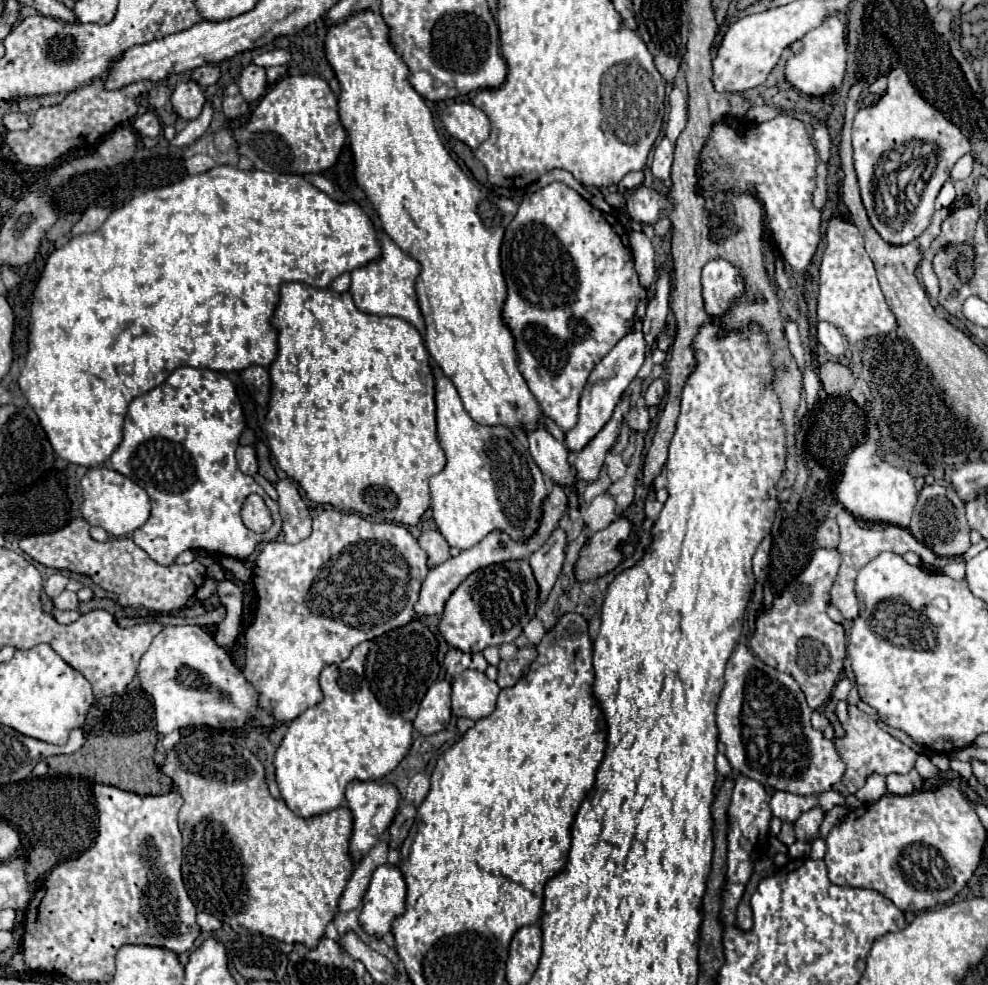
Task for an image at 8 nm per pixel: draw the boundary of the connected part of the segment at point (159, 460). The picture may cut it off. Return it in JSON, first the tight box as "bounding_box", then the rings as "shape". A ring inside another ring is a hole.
{"bounding_box":[110,367,282,565],"shape":[[[178,367],[170,373],[170,377],[162,385],[132,399],[124,419],[124,439],[112,453],[110,467],[122,473],[124,477],[132,479],[142,489],[146,489],[150,497],[152,503],[150,519],[132,533],[132,539],[156,563],[170,565],[174,563],[176,555],[180,555],[186,549],[206,549],[234,559],[246,559],[256,549],[258,543],[274,541],[276,535],[280,533],[282,517],[278,513],[278,503],[270,499],[266,491],[252,477],[244,475],[238,469],[234,451],[238,447],[238,437],[244,431],[244,427],[246,423],[236,389],[232,381],[218,371]],[[250,493],[258,493],[272,513],[274,525],[266,533],[250,531],[240,519],[244,497],[248,497]]]}

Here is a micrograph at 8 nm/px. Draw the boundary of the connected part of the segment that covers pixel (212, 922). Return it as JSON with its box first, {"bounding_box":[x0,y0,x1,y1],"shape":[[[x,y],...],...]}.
{"bounding_box":[196,912,220,931],"shape":[[[198,912],[196,921],[204,931],[216,931],[218,925],[220,925],[220,921],[216,917],[212,917],[212,915],[204,912]]]}

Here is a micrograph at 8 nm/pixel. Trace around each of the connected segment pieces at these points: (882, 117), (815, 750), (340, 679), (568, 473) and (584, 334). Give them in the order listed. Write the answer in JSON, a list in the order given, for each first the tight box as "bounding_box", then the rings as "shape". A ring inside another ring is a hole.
[{"bounding_box":[852,67,970,245],"shape":[[[895,67],[888,73],[888,87],[884,91],[884,95],[880,97],[880,101],[876,105],[870,107],[860,107],[854,119],[854,131],[852,131],[852,145],[854,145],[854,167],[858,173],[858,183],[860,183],[860,191],[862,191],[862,203],[868,211],[870,223],[874,225],[874,229],[880,233],[880,237],[890,243],[890,245],[906,245],[910,241],[914,241],[918,235],[922,235],[926,231],[926,227],[932,221],[934,215],[934,199],[940,191],[940,187],[944,185],[944,181],[950,179],[950,171],[954,167],[954,163],[970,153],[970,143],[968,139],[962,135],[962,131],[952,125],[940,111],[936,111],[932,105],[928,105],[918,91],[914,89],[914,85],[908,81],[908,75],[902,67]],[[912,139],[920,139],[920,141],[930,141],[936,143],[938,149],[938,165],[932,173],[932,177],[926,181],[920,203],[916,207],[916,211],[909,214],[906,223],[900,229],[894,229],[886,223],[882,223],[874,211],[874,195],[872,195],[872,177],[874,177],[874,167],[880,161],[880,157],[890,151],[890,149],[898,149],[900,145],[912,141]]]},{"bounding_box":[716,645,846,795],"shape":[[[738,645],[726,665],[724,679],[726,685],[716,709],[716,721],[720,741],[726,747],[726,759],[730,761],[732,769],[762,783],[770,791],[788,791],[792,795],[820,795],[830,791],[842,779],[846,765],[834,747],[834,739],[826,739],[822,731],[812,727],[812,709],[808,707],[802,689],[788,673],[760,661],[746,645]]]},{"bounding_box":[274,617,440,819],"shape":[[[420,617],[404,627],[360,643],[352,649],[348,659],[338,665],[328,665],[322,671],[324,699],[290,723],[274,757],[276,781],[282,799],[296,815],[308,819],[338,809],[344,801],[344,789],[352,779],[378,781],[406,757],[412,747],[412,721],[418,713],[420,699],[426,695],[430,685],[436,683],[440,673],[436,653],[438,639],[428,629],[424,617]]]},{"bounding_box":[526,427,572,483],"shape":[[[546,427],[526,431],[526,439],[528,451],[544,475],[548,475],[554,483],[572,483],[572,467],[568,463],[564,443],[558,443]]]},{"bounding_box":[500,181,650,433],"shape":[[[554,181],[538,191],[534,191],[532,195],[524,197],[516,217],[510,221],[506,233],[504,233],[504,241],[502,241],[502,249],[500,249],[500,259],[502,259],[502,273],[504,273],[504,281],[506,281],[506,301],[502,305],[502,321],[506,323],[506,327],[510,329],[512,337],[514,337],[514,345],[516,345],[516,357],[518,357],[518,369],[522,373],[522,377],[526,379],[534,399],[538,401],[538,405],[542,407],[542,413],[550,419],[554,419],[558,423],[558,427],[566,433],[570,431],[576,421],[578,421],[578,401],[582,395],[582,389],[592,373],[592,369],[596,367],[596,363],[602,361],[604,355],[608,355],[608,351],[628,333],[630,325],[632,325],[632,317],[634,311],[638,307],[638,301],[648,301],[650,291],[644,289],[638,281],[638,273],[634,269],[634,259],[632,259],[632,251],[630,251],[630,243],[628,243],[628,231],[626,227],[618,221],[616,215],[612,213],[602,213],[600,209],[592,207],[580,193],[576,193],[574,189],[570,189],[566,183]]]}]

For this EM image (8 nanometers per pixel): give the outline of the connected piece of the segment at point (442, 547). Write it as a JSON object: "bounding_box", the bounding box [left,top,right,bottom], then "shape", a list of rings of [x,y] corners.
{"bounding_box":[418,531,450,567],"shape":[[[424,531],[420,533],[418,541],[420,541],[420,547],[424,547],[424,551],[428,553],[430,567],[436,567],[450,557],[450,547],[438,531]]]}

